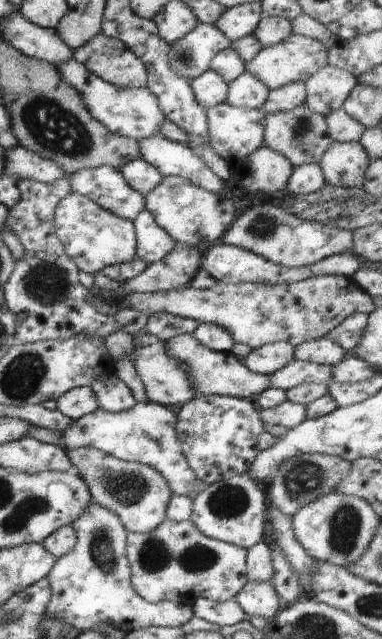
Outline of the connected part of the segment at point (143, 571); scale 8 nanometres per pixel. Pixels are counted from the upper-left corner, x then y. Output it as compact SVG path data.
M165 517L152 531L127 532L125 540L125 556L129 563L133 590L148 603L170 600L190 606L200 596L215 602L232 600L247 582L246 550L202 535L189 519L175 522Z

